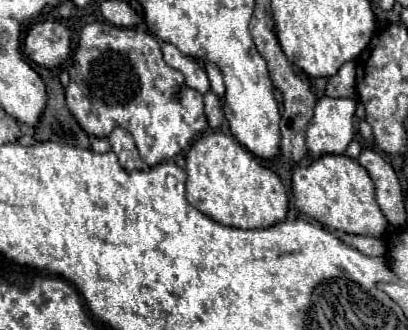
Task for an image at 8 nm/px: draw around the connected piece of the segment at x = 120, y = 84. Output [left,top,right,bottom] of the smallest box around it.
[66,22,208,166]

